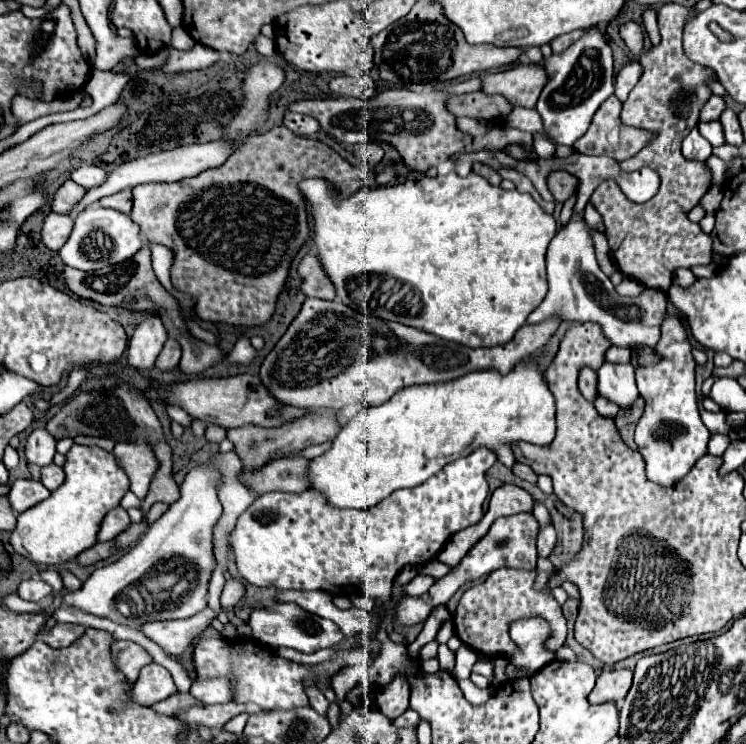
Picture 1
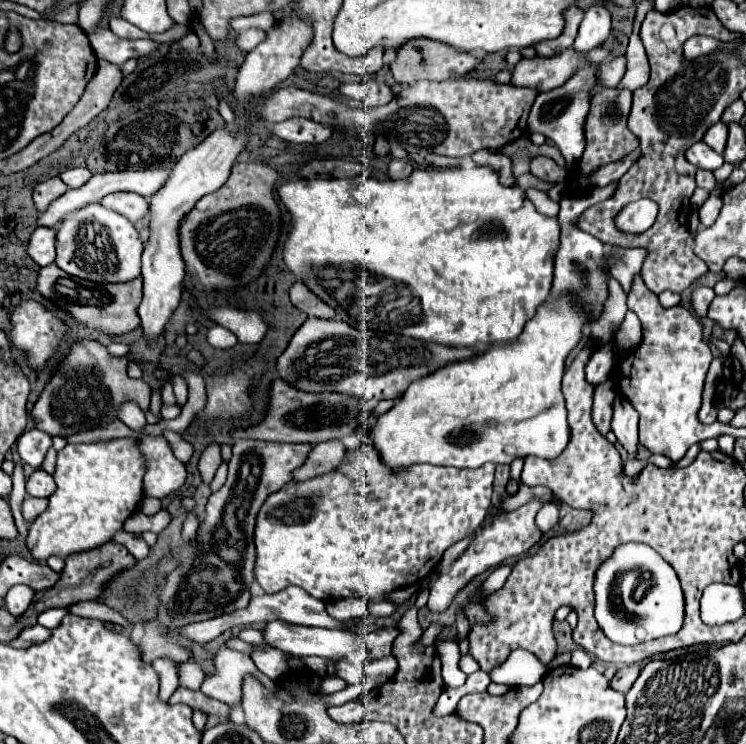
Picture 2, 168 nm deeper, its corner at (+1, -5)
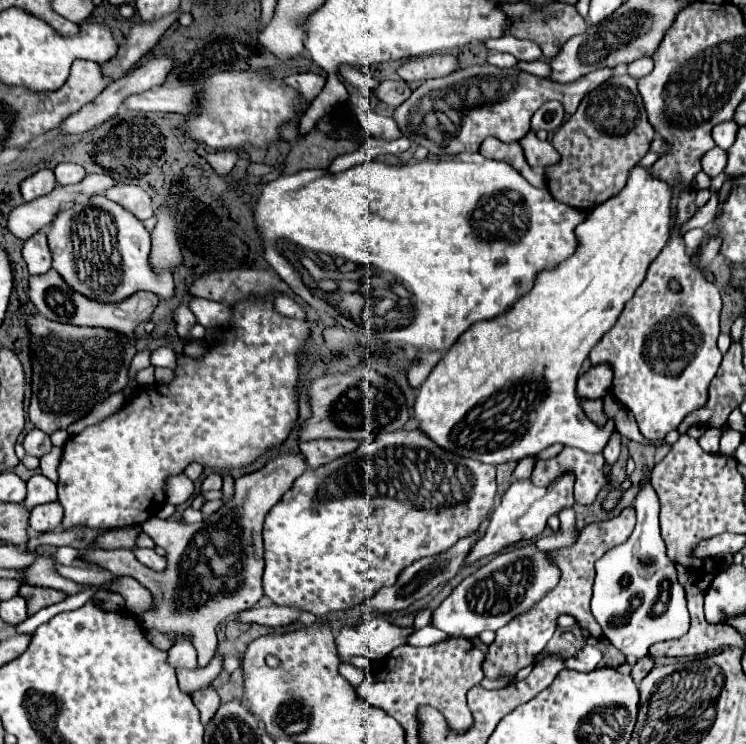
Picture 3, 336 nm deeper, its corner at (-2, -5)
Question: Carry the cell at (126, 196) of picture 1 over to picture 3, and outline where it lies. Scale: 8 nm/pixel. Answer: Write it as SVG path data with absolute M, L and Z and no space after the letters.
M116 184L116 186L110 186L106 190L106 196L110 200L118 202L120 206L124 206L126 210L130 210L138 220L146 220L146 218L150 218L154 214L152 200L150 200L148 192L144 192L136 184Z

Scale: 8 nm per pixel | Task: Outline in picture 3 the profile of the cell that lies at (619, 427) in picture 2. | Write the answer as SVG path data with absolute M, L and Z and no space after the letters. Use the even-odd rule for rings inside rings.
M646 474L646 484L636 498L636 528L632 536L608 550L596 562L596 580L592 596L592 614L602 626L602 634L608 642L628 658L648 656L648 648L656 642L680 638L690 626L684 588L676 578L676 566L666 554L664 540L658 528L658 496ZM616 614L616 618L612 618Z

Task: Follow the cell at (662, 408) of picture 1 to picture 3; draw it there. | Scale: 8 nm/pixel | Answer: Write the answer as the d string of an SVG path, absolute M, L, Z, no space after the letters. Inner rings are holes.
M688 184L680 190L676 222L668 246L648 268L646 280L626 304L616 326L590 352L592 366L608 362L614 372L614 396L636 416L642 436L664 438L696 408L704 406L708 384L716 376L722 354L716 346L720 334L722 298L718 288L690 262L680 228L696 212L696 190ZM668 280L680 282L680 290L668 290Z

